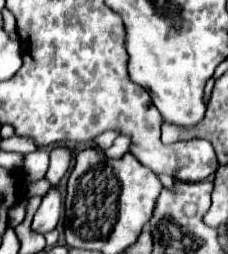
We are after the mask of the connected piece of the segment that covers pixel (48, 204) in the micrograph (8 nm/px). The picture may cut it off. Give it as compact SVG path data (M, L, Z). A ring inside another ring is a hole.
M50 188L48 194L42 198L42 204L38 208L38 212L34 214L34 222L32 222L32 230L38 234L46 234L50 230L56 228L60 218L60 192L58 188Z

